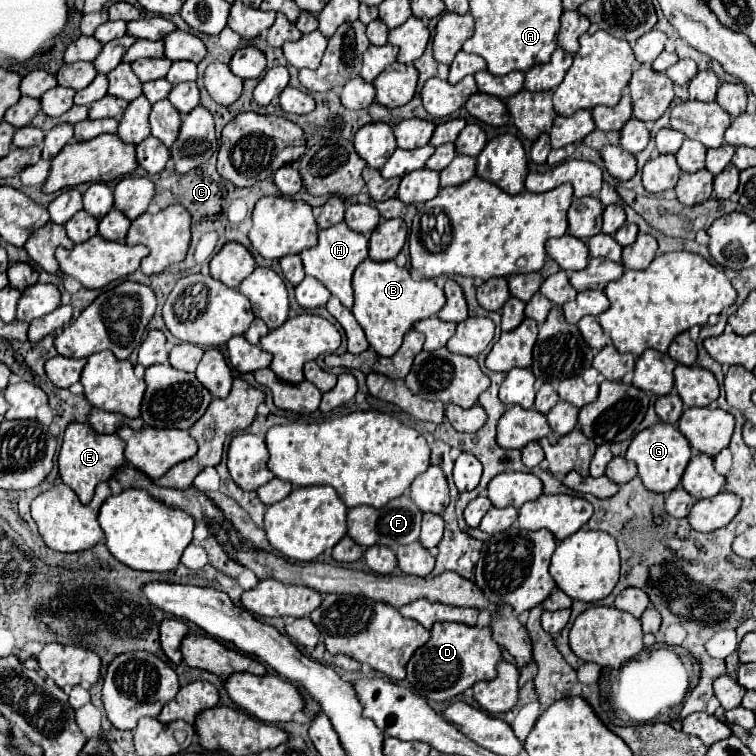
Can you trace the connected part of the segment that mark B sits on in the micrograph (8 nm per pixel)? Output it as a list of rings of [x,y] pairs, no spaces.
[[[366,258],[354,272],[352,288],[354,288],[352,314],[362,326],[370,346],[378,352],[378,356],[392,356],[400,348],[404,334],[418,320],[436,316],[446,302],[442,288],[438,288],[432,280],[414,280],[410,272],[406,268],[398,268],[394,260],[374,262]]]

